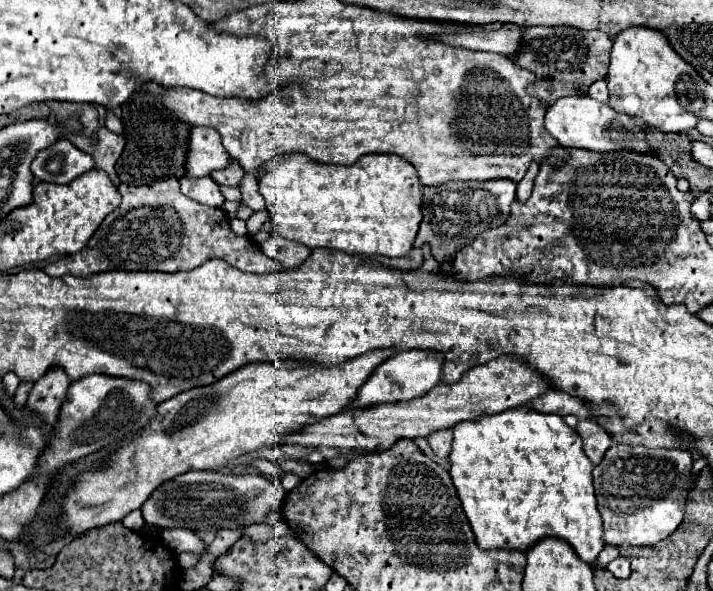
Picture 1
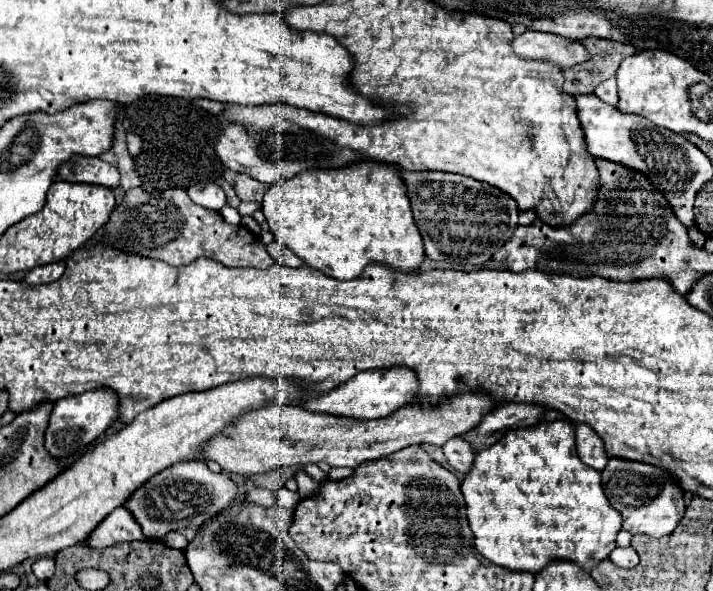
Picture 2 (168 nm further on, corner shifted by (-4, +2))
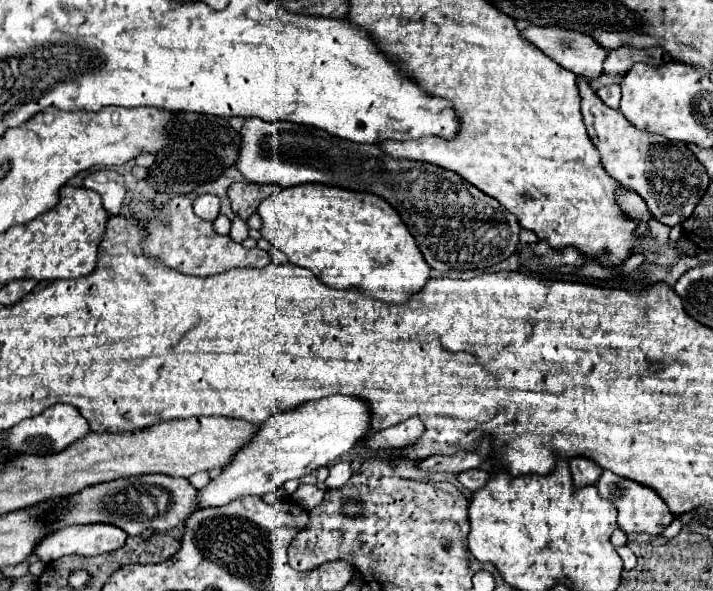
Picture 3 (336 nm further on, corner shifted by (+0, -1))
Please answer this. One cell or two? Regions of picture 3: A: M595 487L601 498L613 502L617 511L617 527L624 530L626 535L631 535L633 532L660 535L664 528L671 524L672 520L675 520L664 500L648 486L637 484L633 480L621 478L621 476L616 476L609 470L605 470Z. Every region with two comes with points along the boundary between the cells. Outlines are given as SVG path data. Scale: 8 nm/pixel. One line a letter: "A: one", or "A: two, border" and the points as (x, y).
A: one

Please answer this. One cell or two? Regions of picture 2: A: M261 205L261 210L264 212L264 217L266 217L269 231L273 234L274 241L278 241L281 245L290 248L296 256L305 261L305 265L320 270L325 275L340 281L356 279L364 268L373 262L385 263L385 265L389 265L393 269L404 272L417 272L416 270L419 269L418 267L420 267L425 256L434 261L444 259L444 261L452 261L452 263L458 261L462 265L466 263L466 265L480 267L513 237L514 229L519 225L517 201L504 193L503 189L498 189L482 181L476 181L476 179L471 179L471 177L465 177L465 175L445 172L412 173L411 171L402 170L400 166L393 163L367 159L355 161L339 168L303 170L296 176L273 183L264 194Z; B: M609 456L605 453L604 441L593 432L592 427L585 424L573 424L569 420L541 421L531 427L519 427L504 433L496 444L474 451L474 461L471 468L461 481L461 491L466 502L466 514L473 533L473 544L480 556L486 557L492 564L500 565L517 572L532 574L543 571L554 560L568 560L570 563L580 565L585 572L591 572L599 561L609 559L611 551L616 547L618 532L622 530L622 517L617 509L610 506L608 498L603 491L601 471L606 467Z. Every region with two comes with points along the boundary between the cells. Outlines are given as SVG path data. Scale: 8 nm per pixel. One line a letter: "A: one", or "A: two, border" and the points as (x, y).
A: two, border (402, 170), (400, 176), (404, 182), (413, 220), (421, 237), (425, 255)
B: two, border (574, 425), (576, 455), (583, 462), (600, 472)

